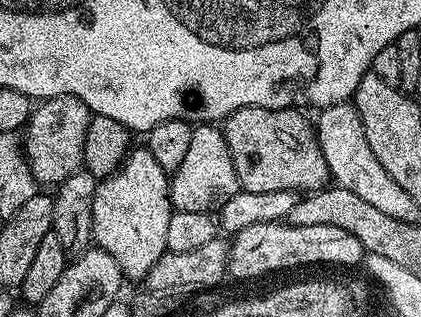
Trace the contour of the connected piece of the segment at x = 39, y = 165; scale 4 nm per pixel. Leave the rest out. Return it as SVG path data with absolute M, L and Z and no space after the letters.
M72 93L40 100L32 108L31 118L28 119L21 137L21 144L31 174L40 186L58 186L59 182L82 166L85 131L89 129L92 116L86 103L77 99Z

